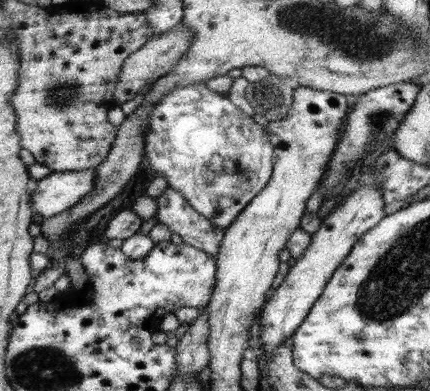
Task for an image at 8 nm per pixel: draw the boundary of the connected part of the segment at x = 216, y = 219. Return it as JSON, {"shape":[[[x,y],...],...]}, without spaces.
{"shape":[[[194,83],[194,85],[184,85],[172,89],[168,95],[164,95],[161,101],[152,109],[152,113],[148,115],[148,127],[146,127],[146,135],[144,135],[144,160],[150,162],[152,170],[156,171],[156,176],[164,175],[167,185],[180,192],[184,199],[206,219],[212,221],[214,225],[218,225],[220,229],[228,229],[238,214],[256,197],[266,184],[270,181],[273,165],[274,165],[274,145],[268,139],[267,127],[258,124],[253,117],[246,115],[244,111],[237,109],[228,99],[228,93],[219,93],[208,88],[205,83]]]}

